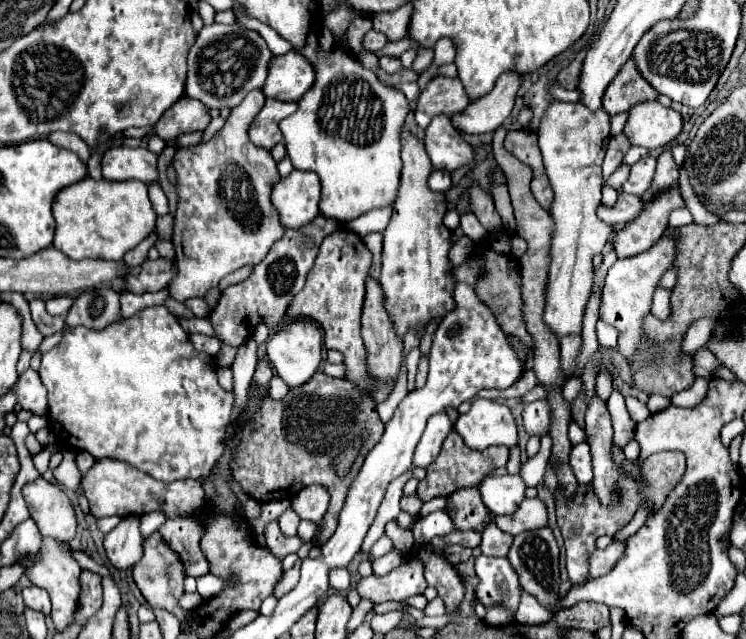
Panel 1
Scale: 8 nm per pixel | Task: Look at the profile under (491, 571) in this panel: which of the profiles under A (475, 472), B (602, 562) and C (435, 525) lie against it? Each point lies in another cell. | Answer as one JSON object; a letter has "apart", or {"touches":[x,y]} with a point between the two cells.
{"A":"apart","B":"apart","C":"apart"}

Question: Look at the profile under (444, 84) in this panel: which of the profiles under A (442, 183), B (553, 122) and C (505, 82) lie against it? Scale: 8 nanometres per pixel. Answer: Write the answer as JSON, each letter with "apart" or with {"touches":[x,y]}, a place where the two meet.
{"A":"apart","B":"apart","C":{"touches":[461,110]}}

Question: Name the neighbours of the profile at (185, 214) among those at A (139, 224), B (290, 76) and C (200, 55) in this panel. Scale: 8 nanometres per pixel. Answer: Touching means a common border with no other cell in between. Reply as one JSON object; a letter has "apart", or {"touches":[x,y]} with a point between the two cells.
{"A":"apart","B":{"touches":[263,93]},"C":{"touches":[245,96]}}

